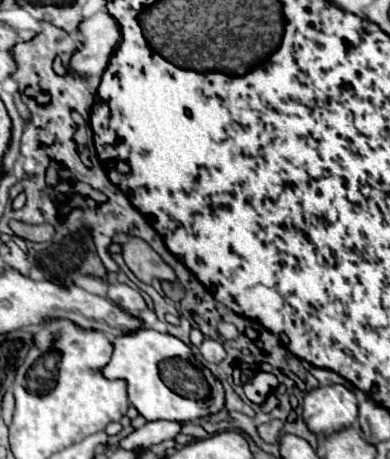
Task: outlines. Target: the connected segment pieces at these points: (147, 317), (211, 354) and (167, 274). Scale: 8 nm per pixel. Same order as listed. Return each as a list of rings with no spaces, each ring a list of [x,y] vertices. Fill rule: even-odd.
[[[146,309],[146,311],[140,311],[140,313],[134,313],[132,317],[140,319],[140,321],[142,321],[146,327],[158,329],[158,331],[162,331],[162,333],[166,333],[166,331],[168,331],[168,323],[162,323],[162,321],[158,321],[158,319],[156,319],[156,315],[154,315],[154,311],[150,311],[150,309]]]
[[[204,339],[202,345],[200,345],[200,353],[206,361],[212,361],[212,363],[220,363],[226,357],[222,343],[218,343],[214,339]]]
[[[132,237],[122,245],[122,257],[128,265],[128,269],[142,281],[152,283],[152,279],[160,281],[176,281],[176,273],[168,263],[162,261],[162,257],[142,239]]]

